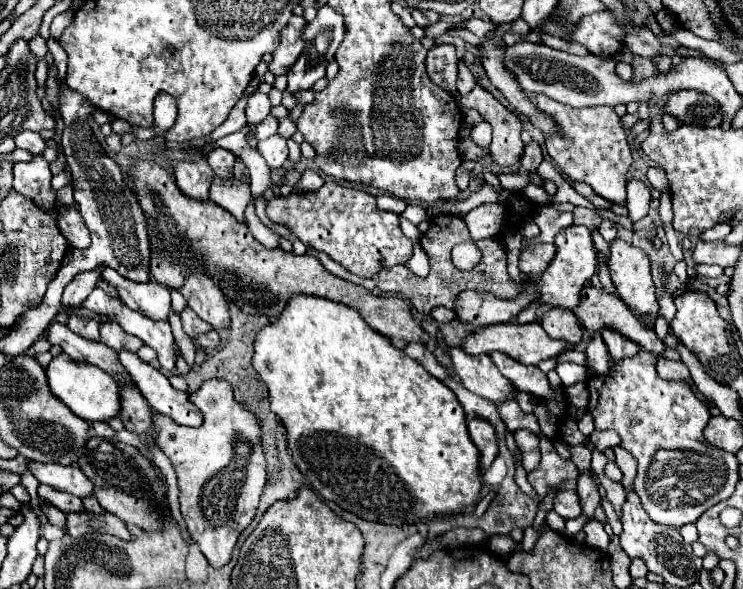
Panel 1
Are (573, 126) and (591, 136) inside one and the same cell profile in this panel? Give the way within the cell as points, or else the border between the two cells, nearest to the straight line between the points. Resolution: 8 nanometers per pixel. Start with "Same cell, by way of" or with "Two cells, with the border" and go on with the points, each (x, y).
Same cell, by way of (582, 135)

